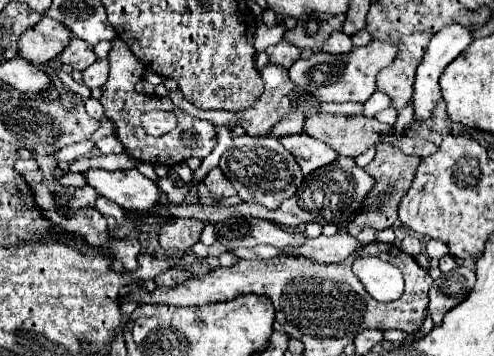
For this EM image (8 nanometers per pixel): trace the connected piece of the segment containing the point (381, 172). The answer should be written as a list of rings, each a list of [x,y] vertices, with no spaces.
[[[381,142],[381,146],[377,146],[375,158],[365,166],[365,172],[369,172],[377,180],[377,186],[369,192],[369,198],[365,198],[365,208],[361,208],[361,214],[357,214],[357,218],[347,226],[347,230],[353,236],[357,236],[365,226],[375,228],[375,230],[385,230],[385,228],[391,228],[395,224],[397,206],[399,206],[401,198],[407,194],[419,162],[421,160],[417,156],[407,156],[393,144]]]

